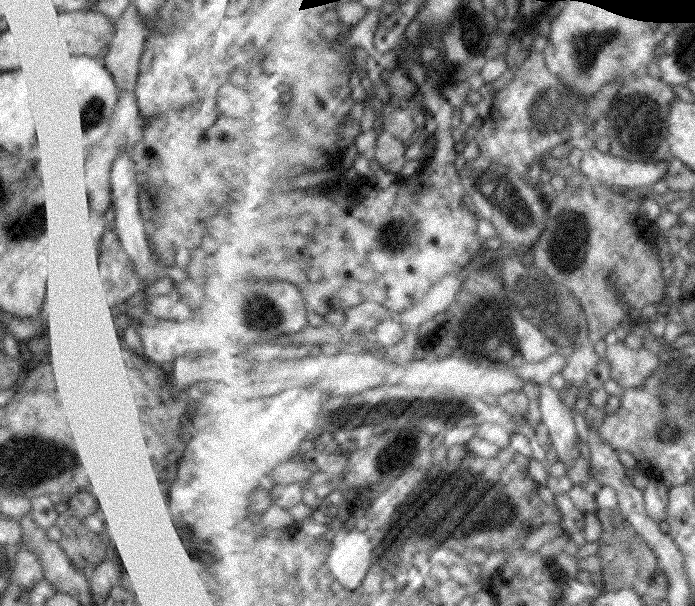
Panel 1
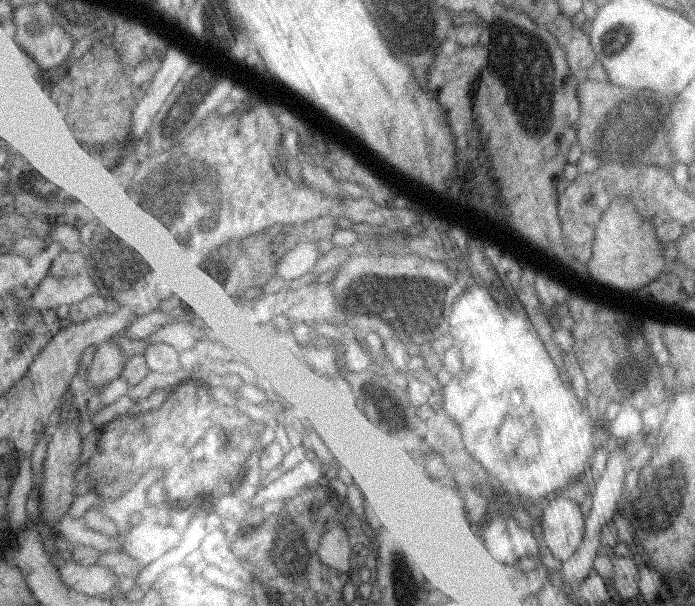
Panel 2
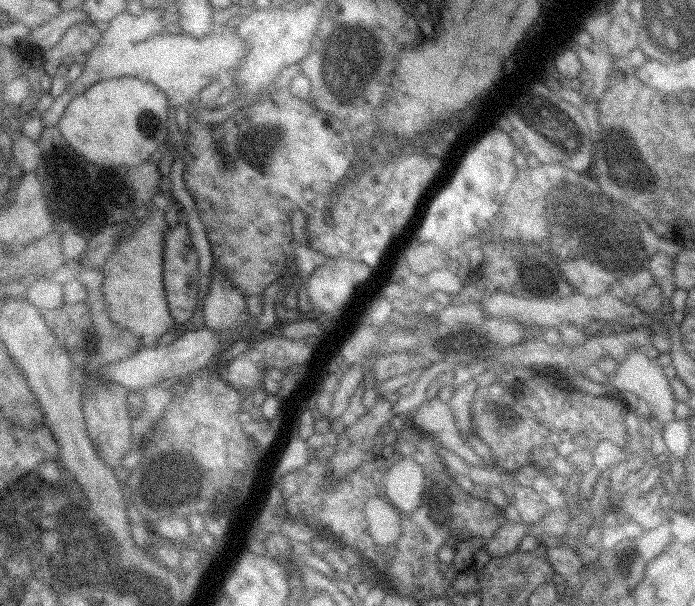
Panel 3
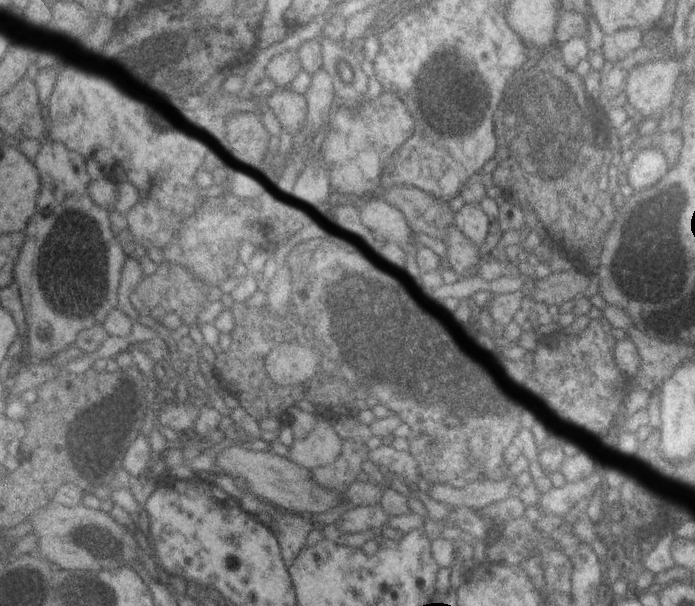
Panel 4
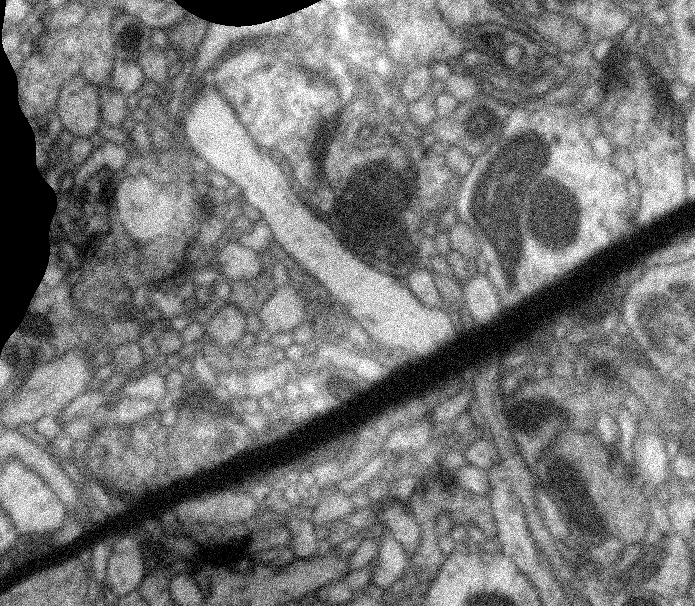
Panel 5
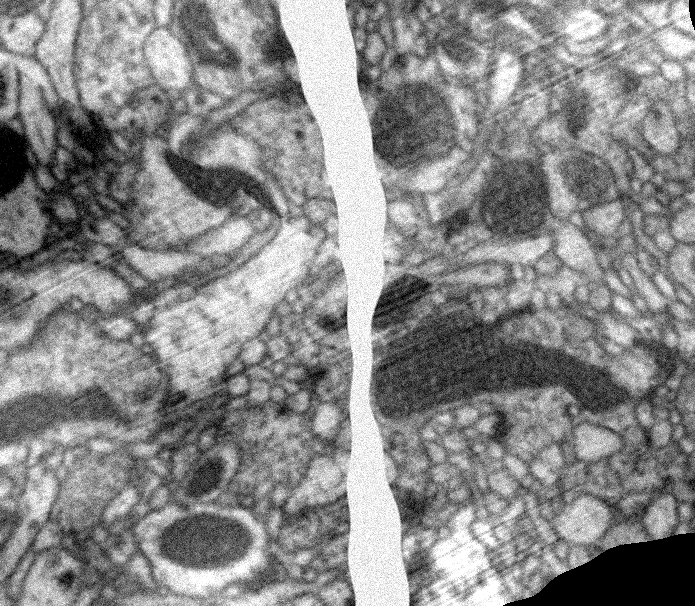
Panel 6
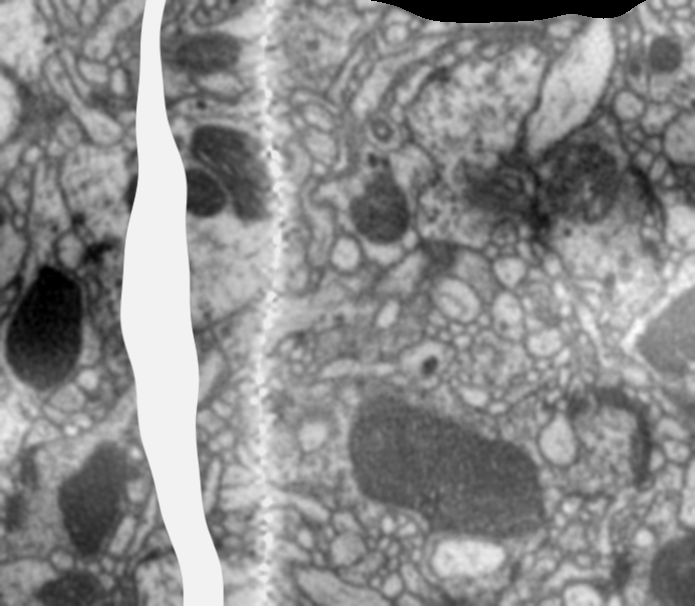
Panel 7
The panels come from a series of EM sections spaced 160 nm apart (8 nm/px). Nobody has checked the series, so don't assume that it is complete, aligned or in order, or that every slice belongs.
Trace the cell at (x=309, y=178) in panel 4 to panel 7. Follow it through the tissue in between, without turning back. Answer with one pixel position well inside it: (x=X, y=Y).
(x=345, y=255)

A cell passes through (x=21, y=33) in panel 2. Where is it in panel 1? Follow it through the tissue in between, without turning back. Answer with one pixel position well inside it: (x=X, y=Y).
(x=623, y=176)

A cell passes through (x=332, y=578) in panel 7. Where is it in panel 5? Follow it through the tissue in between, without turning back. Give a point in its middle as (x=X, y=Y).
(x=262, y=589)

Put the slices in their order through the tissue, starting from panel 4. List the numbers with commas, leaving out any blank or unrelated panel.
4, 7, 5, 6, 1, 3, 2

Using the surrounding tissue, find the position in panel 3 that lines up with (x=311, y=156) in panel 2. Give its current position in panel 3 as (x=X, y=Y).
(x=452, y=200)

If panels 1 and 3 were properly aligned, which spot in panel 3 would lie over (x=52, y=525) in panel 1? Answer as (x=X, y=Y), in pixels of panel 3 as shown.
(x=210, y=544)

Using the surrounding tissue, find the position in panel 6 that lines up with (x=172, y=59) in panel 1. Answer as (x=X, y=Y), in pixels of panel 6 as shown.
(x=103, y=47)

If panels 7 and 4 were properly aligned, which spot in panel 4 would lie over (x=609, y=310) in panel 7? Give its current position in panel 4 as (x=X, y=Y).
(x=581, y=261)

